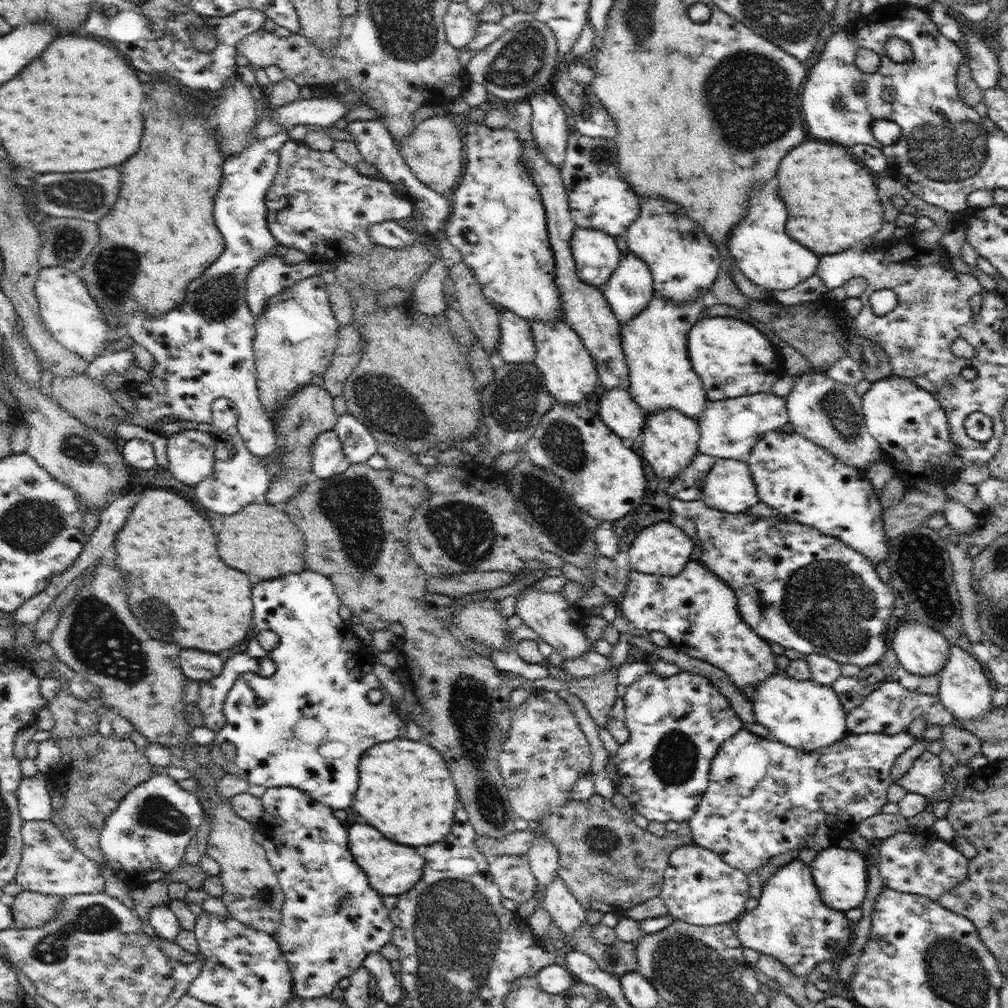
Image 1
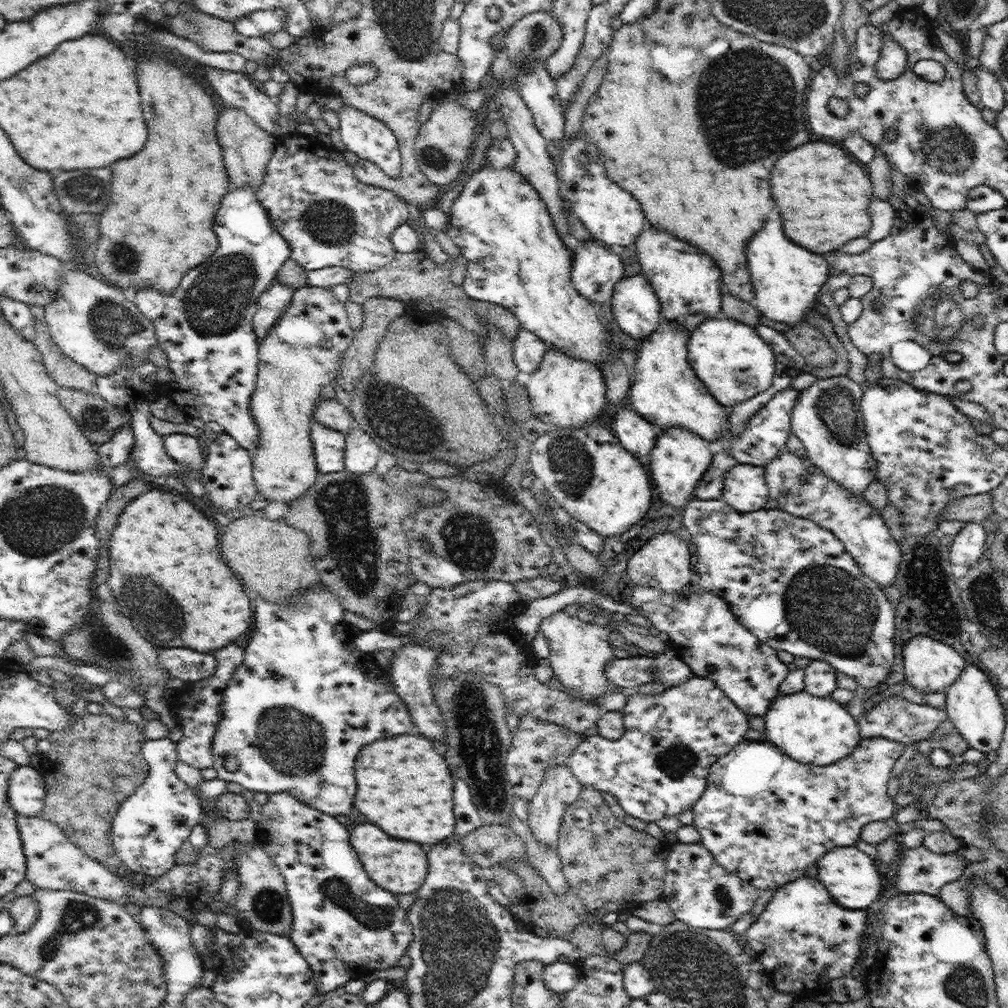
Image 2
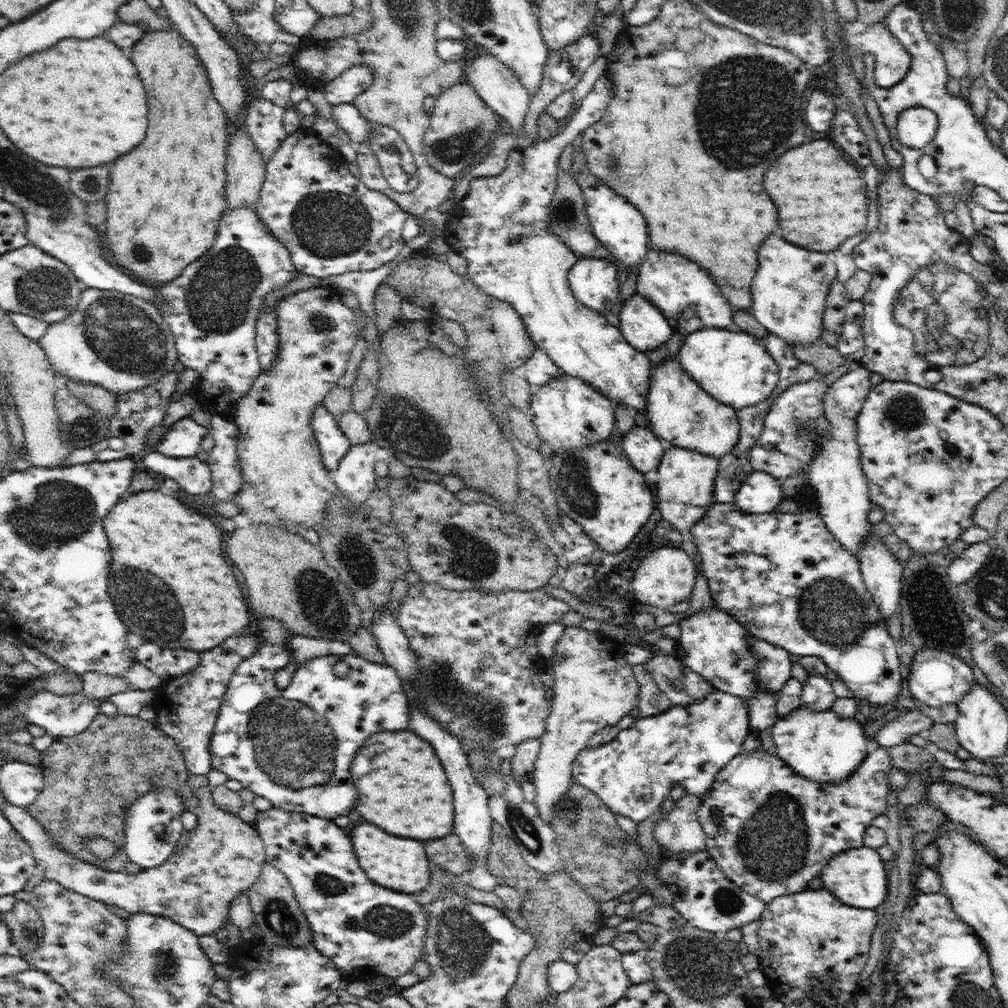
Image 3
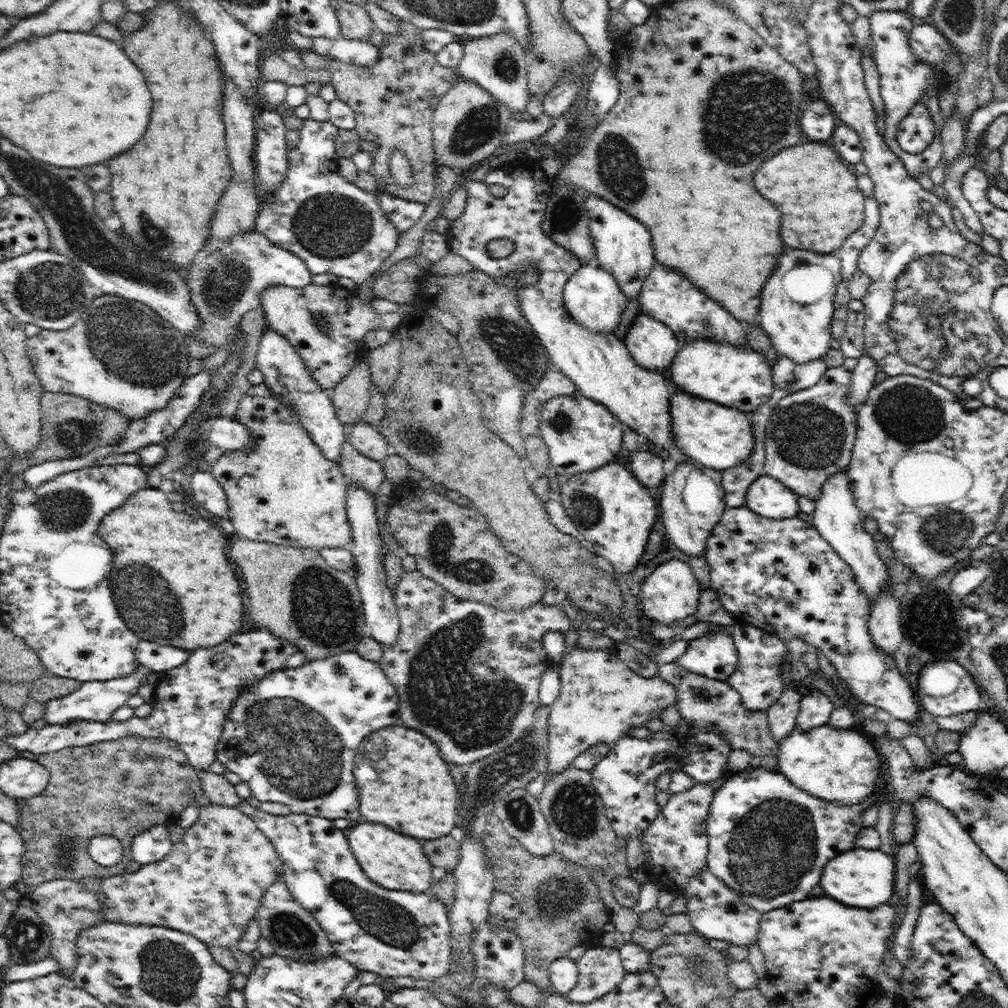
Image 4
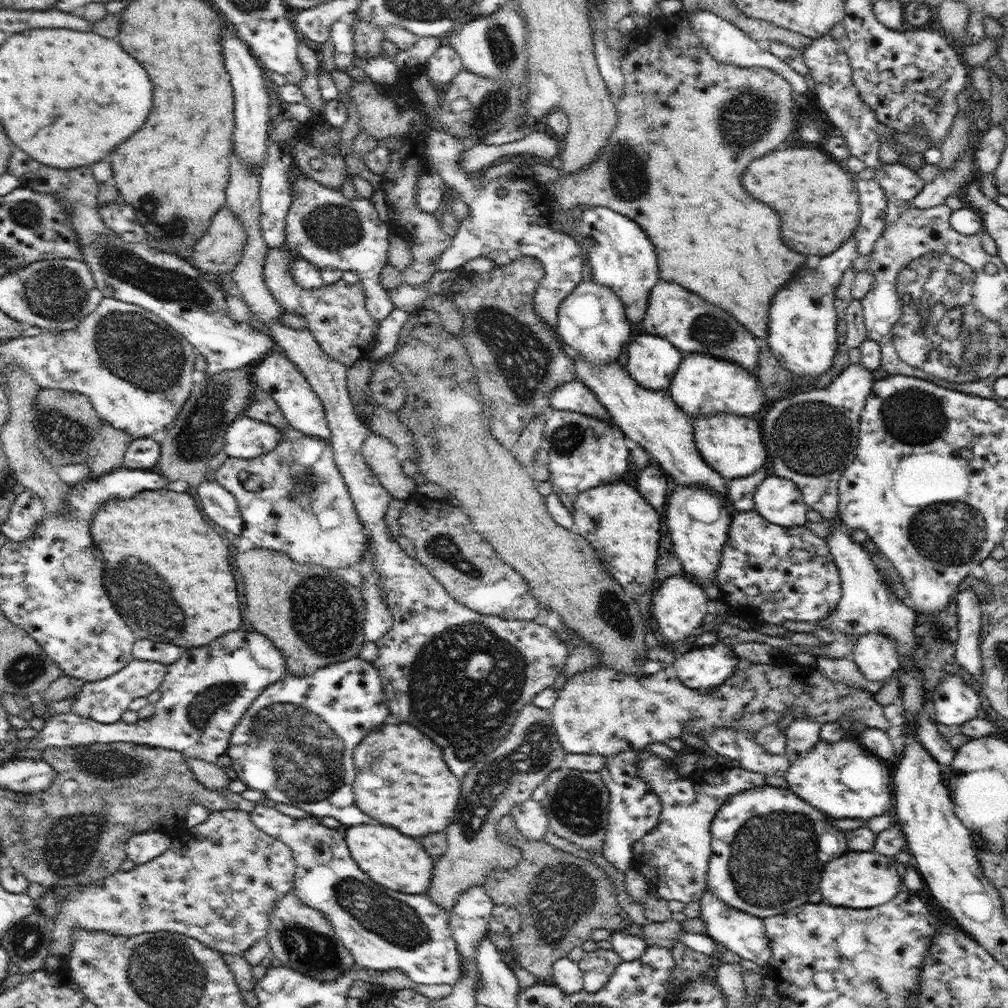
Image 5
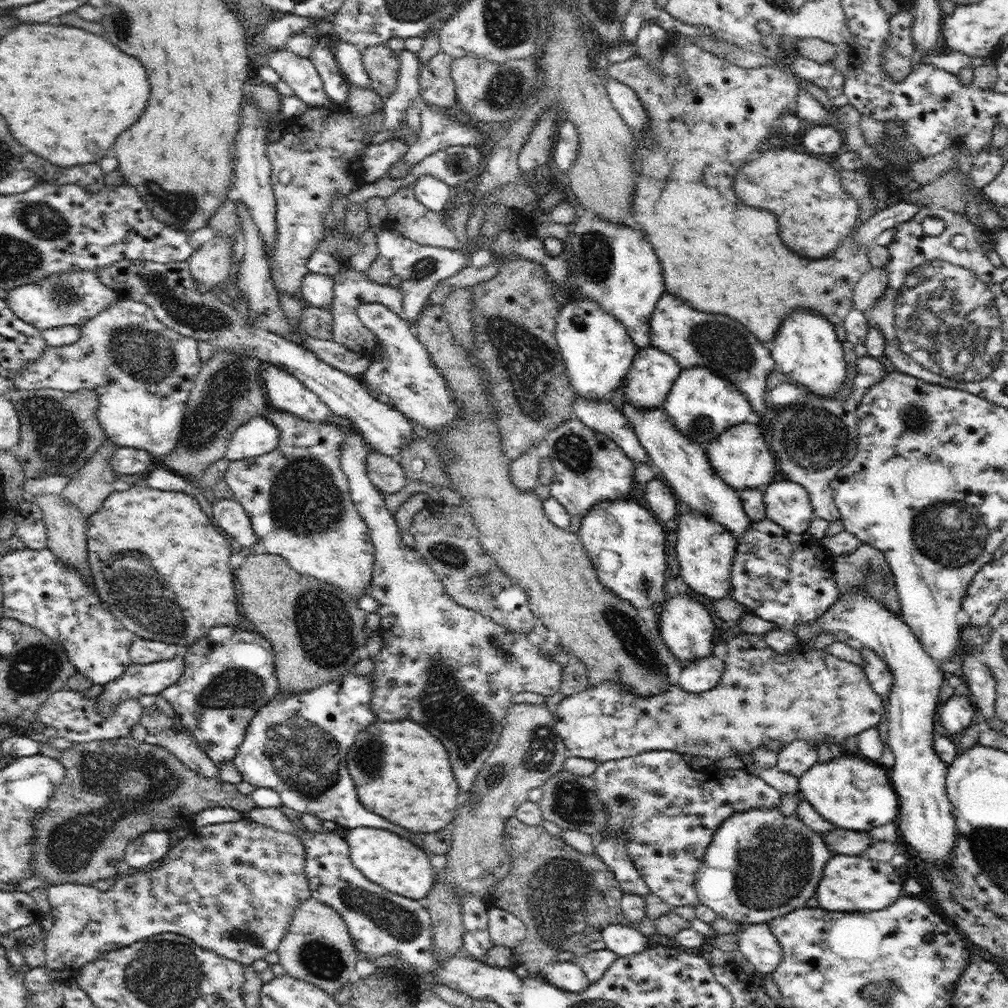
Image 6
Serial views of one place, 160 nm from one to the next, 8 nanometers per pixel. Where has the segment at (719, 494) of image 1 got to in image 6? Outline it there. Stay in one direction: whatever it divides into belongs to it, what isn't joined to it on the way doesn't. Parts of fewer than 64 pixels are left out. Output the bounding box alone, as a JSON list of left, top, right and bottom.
[762,477,815,532]

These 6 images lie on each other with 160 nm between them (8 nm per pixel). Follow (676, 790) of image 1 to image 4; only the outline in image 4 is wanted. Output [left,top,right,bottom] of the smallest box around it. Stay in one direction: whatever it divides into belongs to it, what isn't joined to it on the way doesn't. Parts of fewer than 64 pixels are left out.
[589,623,789,841]

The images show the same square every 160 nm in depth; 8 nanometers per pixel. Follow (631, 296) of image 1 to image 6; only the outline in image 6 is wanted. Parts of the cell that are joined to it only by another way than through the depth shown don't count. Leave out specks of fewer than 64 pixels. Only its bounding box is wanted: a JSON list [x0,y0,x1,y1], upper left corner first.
[624,344,682,410]

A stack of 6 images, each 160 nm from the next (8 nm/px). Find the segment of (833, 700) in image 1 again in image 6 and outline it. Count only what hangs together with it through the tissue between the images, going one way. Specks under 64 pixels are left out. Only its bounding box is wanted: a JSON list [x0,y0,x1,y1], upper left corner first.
[798,750,899,832]

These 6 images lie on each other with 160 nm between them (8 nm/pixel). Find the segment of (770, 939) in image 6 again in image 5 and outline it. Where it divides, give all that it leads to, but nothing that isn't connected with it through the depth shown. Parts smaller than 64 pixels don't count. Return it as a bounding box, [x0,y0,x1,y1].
[699,888,772,965]

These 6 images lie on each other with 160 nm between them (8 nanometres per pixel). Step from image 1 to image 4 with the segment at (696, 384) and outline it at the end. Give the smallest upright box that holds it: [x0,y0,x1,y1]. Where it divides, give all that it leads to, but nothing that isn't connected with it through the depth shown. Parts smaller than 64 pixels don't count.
[668,383,755,471]

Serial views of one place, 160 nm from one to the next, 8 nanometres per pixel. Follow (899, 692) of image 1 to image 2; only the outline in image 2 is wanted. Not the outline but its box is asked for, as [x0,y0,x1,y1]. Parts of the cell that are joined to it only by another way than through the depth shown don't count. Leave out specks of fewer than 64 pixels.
[856,695,948,746]

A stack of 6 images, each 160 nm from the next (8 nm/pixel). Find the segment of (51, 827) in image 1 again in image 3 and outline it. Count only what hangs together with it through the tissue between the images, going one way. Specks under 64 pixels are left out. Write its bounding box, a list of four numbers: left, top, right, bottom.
[1,773,267,937]

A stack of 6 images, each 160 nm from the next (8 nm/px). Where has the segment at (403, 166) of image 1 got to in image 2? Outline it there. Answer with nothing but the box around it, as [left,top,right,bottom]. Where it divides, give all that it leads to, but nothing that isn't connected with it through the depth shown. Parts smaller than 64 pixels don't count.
[339,105,401,178]

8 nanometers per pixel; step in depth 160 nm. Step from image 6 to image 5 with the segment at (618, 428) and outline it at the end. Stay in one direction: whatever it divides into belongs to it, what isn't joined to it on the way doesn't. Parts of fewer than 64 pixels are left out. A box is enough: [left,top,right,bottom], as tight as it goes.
[550,378,614,423]

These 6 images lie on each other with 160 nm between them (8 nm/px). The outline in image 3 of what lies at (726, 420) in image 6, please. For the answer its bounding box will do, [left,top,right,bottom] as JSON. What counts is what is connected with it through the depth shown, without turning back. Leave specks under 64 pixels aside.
[676,328,779,410]

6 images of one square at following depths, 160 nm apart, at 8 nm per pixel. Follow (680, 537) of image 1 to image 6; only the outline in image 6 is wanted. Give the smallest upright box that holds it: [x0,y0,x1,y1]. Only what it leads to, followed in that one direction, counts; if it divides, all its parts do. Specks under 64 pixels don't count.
[660,595,714,663]

